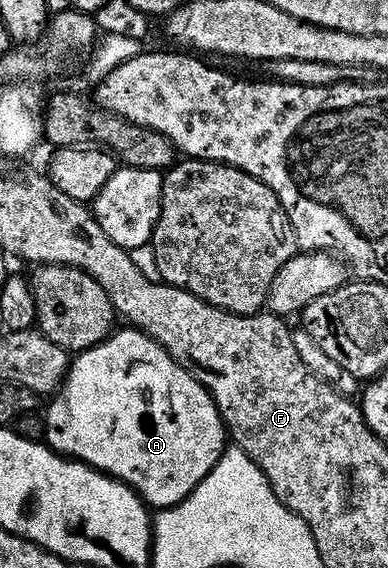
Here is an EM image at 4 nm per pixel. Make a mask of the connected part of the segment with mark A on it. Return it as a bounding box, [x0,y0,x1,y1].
[42,325,226,508]

